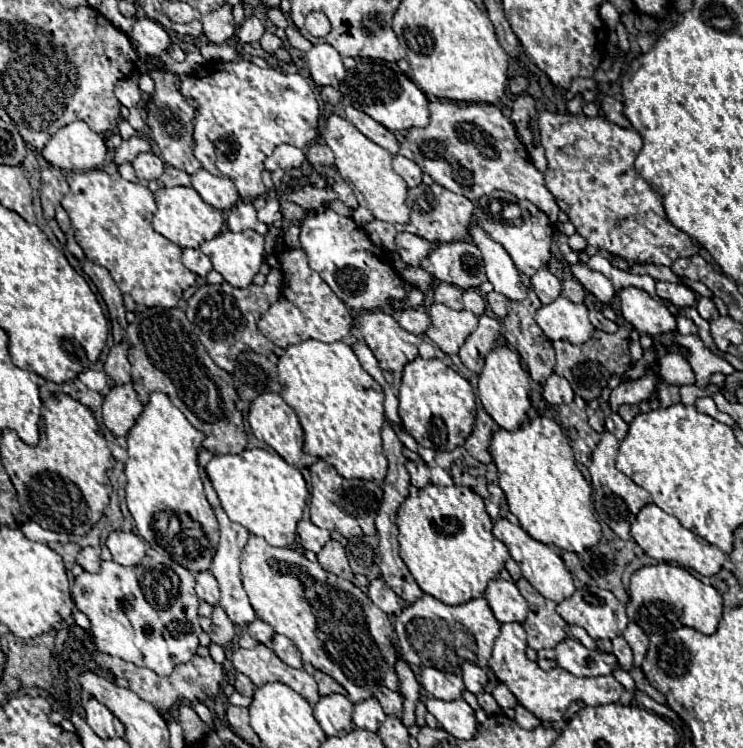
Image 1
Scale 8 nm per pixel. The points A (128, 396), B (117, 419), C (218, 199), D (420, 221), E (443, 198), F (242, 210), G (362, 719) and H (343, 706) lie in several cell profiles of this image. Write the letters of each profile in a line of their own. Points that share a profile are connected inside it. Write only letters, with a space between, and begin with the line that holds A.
A B
C
D E
F
G
H

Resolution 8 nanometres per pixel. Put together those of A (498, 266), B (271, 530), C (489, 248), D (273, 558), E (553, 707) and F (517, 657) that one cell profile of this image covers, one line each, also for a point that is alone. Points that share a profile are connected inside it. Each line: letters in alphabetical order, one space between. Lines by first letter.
A C
B
D
E F

